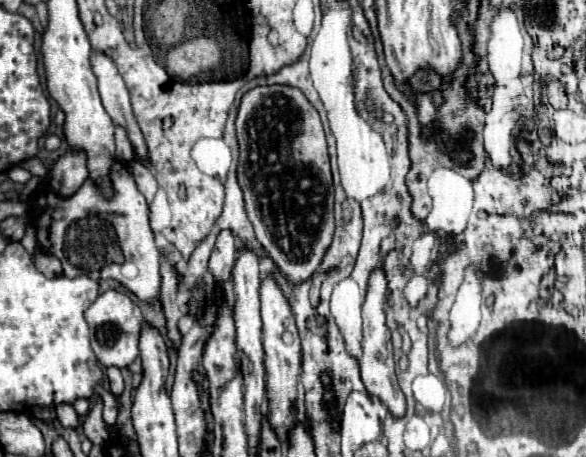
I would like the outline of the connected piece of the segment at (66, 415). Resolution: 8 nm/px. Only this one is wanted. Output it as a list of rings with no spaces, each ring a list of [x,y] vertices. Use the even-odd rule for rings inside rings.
[[[61,404],[61,406],[55,408],[55,412],[57,412],[57,420],[61,422],[63,428],[77,428],[77,426],[79,426],[79,416],[77,416],[77,412],[73,410],[73,406]]]

